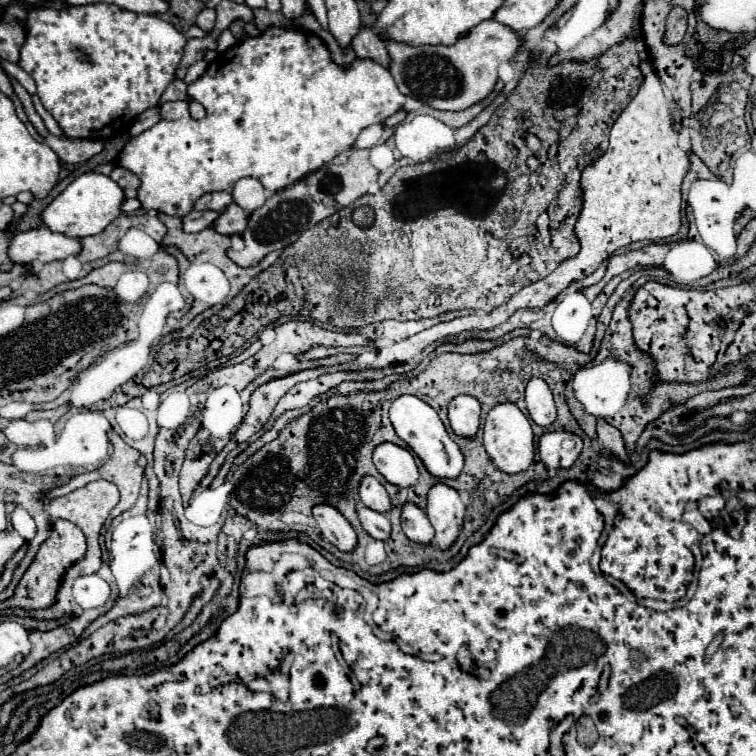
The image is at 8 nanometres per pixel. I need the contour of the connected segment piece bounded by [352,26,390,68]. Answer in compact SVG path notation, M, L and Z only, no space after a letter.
M362 26L358 36L354 36L354 40L352 40L352 48L356 50L358 58L372 58L378 64L388 68L388 62L390 62L388 52L384 48L384 42L376 36L376 32L372 28Z

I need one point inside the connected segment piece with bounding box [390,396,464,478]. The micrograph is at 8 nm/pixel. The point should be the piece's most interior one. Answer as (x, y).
(418, 424)

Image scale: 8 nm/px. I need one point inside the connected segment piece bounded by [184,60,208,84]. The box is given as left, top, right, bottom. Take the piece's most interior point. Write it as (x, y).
(196, 70)

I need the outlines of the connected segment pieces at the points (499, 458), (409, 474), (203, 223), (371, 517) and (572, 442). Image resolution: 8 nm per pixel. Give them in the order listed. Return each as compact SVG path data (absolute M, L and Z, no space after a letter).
M496 404L484 422L484 448L488 456L498 464L502 472L516 474L524 472L534 460L534 434L528 418L520 412L516 404Z
M378 444L374 450L374 466L376 470L394 486L408 488L418 480L418 468L410 450L398 444Z
M192 210L182 218L182 230L184 232L200 232L204 228L210 228L212 222L216 220L218 212L196 212Z
M364 506L364 508L358 508L358 518L360 518L362 528L372 538L378 538L378 540L388 540L390 538L390 520L384 514L374 512L374 510Z
M554 430L546 432L538 440L538 452L546 468L570 468L582 450L582 438L566 432Z

